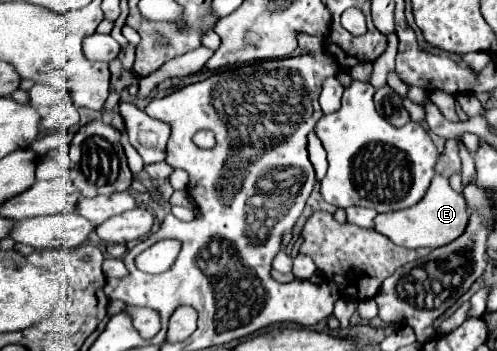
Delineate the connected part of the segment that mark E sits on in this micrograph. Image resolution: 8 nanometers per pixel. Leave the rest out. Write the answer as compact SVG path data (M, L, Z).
M441 174L435 176L431 182L431 188L427 190L427 196L415 208L399 210L399 212L387 212L387 214L377 214L375 216L375 230L383 236L387 236L391 242L403 246L403 248L439 248L455 238L459 238L469 224L469 210L463 194L455 192L449 184L449 180Z

